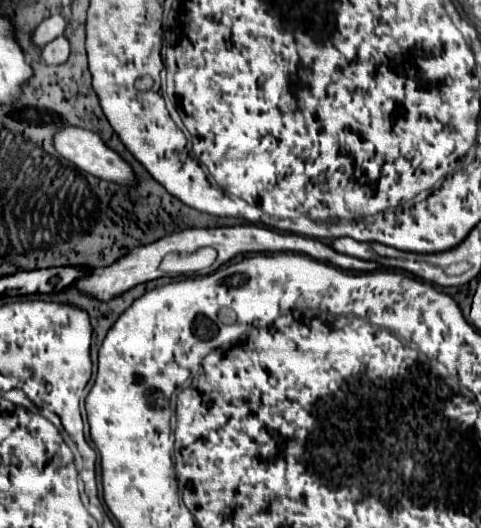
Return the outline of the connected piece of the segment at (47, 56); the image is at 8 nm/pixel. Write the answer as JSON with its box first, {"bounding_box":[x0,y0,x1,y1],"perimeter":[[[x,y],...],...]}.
{"bounding_box":[41,36,69,64],"perimeter":[[[59,36],[41,48],[41,60],[45,64],[63,64],[67,58],[69,58],[69,42],[65,36]]]}

